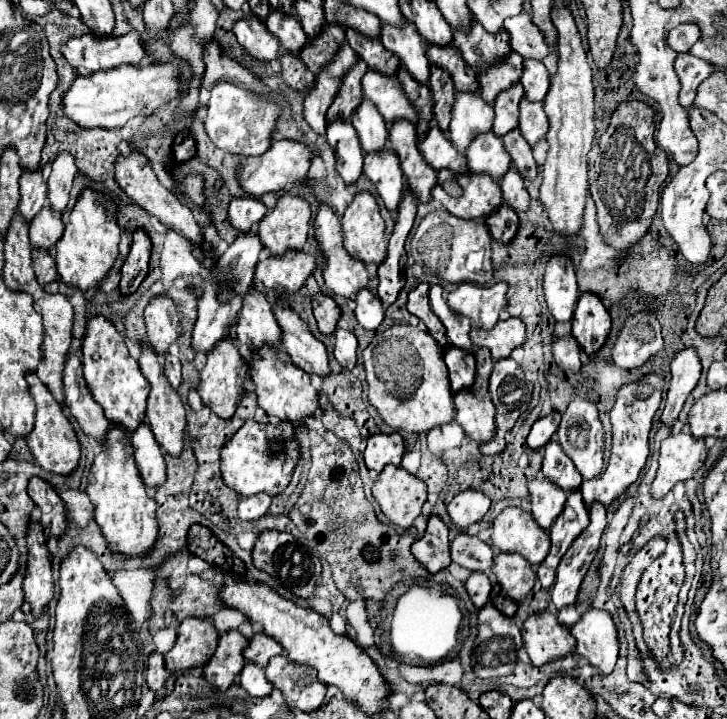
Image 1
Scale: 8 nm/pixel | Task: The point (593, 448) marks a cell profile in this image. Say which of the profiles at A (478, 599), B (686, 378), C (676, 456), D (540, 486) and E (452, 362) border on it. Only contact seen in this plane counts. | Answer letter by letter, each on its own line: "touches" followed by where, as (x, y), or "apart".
A: apart
B: apart
C: apart
D: apart
E: apart

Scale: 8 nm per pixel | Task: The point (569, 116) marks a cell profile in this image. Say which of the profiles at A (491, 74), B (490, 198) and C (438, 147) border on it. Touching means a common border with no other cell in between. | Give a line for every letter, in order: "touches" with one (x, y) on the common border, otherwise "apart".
A: apart
B: apart
C: apart

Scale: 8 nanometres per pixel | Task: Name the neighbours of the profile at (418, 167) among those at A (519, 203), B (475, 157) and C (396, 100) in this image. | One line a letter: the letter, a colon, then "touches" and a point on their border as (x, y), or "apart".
A: apart
B: apart
C: touches (403, 118)

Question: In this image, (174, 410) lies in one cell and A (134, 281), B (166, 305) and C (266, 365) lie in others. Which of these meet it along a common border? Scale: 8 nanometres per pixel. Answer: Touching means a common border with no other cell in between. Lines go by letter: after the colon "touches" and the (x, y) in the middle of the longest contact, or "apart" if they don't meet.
A: apart
B: touches (152, 348)
C: apart

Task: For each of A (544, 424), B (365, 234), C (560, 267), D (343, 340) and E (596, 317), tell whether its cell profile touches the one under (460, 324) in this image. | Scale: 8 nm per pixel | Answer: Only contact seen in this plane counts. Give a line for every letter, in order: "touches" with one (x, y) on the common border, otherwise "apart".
A: apart
B: apart
C: apart
D: apart
E: apart

